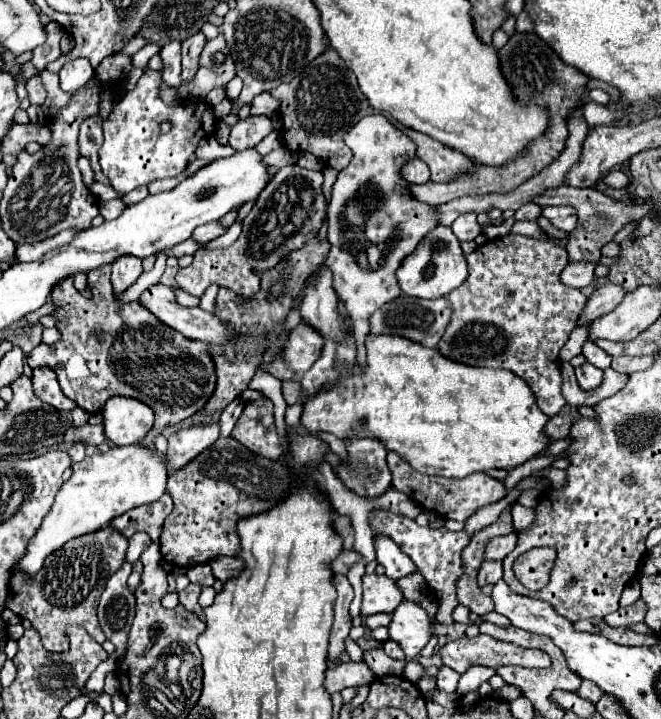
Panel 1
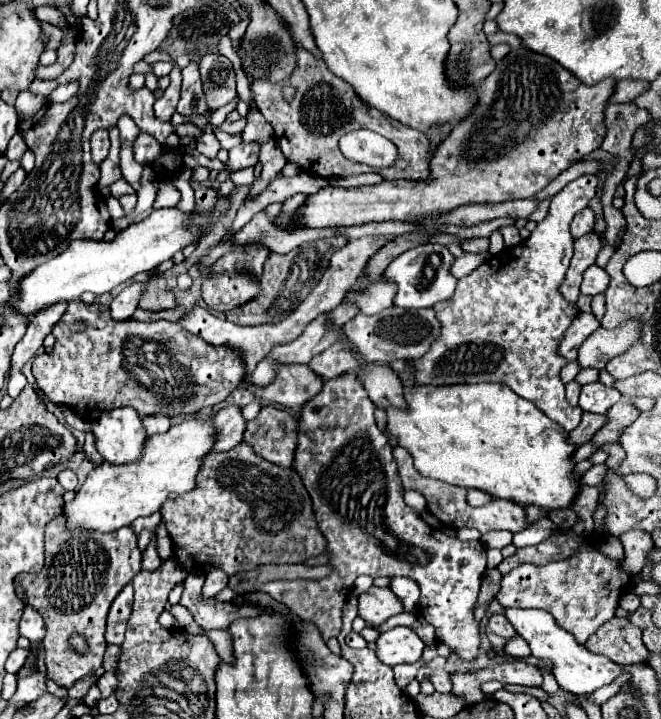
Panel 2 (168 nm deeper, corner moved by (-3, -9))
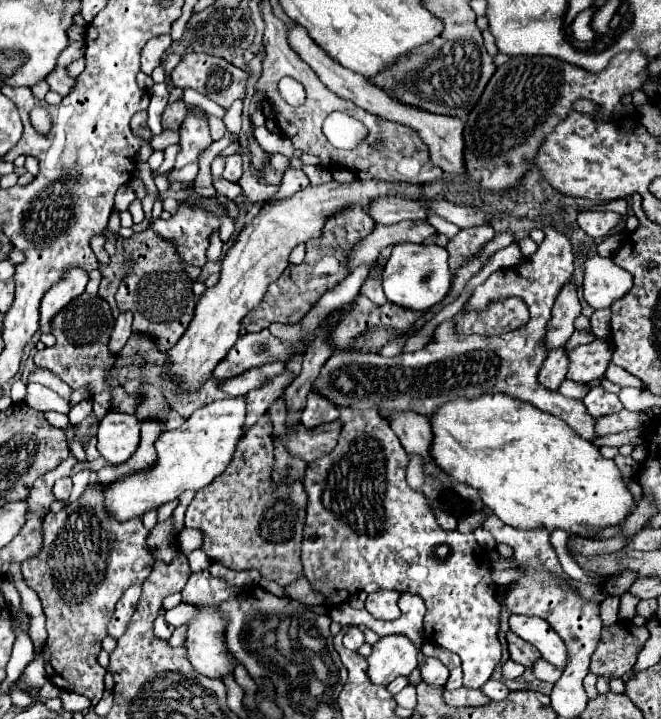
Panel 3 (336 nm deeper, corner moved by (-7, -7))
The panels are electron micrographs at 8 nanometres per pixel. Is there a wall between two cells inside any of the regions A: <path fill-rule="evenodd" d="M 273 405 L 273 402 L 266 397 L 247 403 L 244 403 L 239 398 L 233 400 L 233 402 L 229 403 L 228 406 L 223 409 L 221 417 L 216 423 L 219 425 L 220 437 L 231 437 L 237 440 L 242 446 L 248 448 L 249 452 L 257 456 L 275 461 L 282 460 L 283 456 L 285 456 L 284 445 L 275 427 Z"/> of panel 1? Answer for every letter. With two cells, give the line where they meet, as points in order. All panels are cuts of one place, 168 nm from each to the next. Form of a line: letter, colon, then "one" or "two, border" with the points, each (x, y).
A: two, border (244, 403), (243, 409), (229, 434), (230, 436)

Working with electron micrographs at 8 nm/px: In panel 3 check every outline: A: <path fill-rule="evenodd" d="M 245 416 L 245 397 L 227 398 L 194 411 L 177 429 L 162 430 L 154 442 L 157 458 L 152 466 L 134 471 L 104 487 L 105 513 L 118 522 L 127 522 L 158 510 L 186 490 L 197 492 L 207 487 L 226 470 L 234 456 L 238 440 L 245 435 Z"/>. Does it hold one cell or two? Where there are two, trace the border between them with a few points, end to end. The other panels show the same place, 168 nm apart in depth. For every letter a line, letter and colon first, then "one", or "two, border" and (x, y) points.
A: one

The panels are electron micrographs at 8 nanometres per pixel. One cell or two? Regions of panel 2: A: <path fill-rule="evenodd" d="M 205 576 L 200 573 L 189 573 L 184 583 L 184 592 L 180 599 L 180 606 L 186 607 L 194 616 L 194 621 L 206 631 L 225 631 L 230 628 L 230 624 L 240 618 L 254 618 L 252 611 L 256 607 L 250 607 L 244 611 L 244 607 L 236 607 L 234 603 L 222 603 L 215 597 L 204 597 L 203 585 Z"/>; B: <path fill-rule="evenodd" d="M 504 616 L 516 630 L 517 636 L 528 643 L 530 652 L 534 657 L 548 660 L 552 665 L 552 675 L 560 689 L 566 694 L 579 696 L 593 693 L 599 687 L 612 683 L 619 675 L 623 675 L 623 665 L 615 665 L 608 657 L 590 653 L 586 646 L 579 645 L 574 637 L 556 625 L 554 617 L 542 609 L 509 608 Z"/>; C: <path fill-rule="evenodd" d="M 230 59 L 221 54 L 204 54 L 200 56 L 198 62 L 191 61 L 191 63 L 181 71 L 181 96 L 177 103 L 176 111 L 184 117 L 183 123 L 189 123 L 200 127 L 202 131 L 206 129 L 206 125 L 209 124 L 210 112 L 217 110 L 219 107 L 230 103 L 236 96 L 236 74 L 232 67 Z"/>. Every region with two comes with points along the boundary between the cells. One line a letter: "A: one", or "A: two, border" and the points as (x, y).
A: one
B: one
C: two, border (197, 62), (204, 99), (210, 111)

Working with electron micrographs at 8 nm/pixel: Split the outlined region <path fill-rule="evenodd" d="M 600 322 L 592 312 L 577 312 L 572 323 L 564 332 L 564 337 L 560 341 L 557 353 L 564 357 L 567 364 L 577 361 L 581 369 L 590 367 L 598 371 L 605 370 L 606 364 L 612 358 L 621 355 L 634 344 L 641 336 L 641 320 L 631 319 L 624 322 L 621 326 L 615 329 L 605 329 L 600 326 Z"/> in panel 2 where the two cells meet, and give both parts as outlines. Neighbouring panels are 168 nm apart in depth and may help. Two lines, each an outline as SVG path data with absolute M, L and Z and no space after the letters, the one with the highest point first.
M577 312L572 323L564 332L564 337L560 341L557 353L561 357L564 357L567 364L577 361L578 348L580 345L599 329L600 322L597 321L596 317L592 312Z
M631 319L615 329L596 329L578 348L577 362L581 369L605 370L612 358L621 355L641 336L641 320Z

